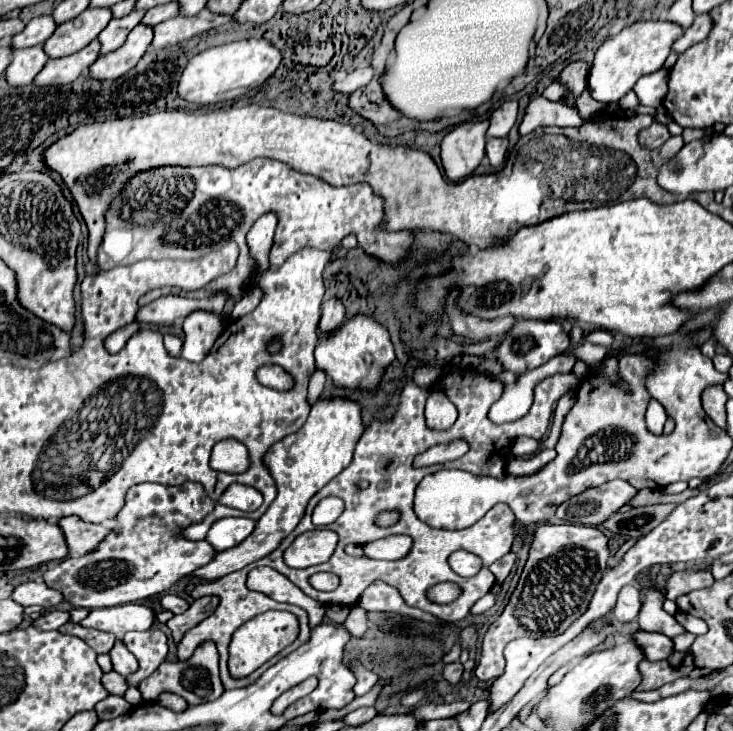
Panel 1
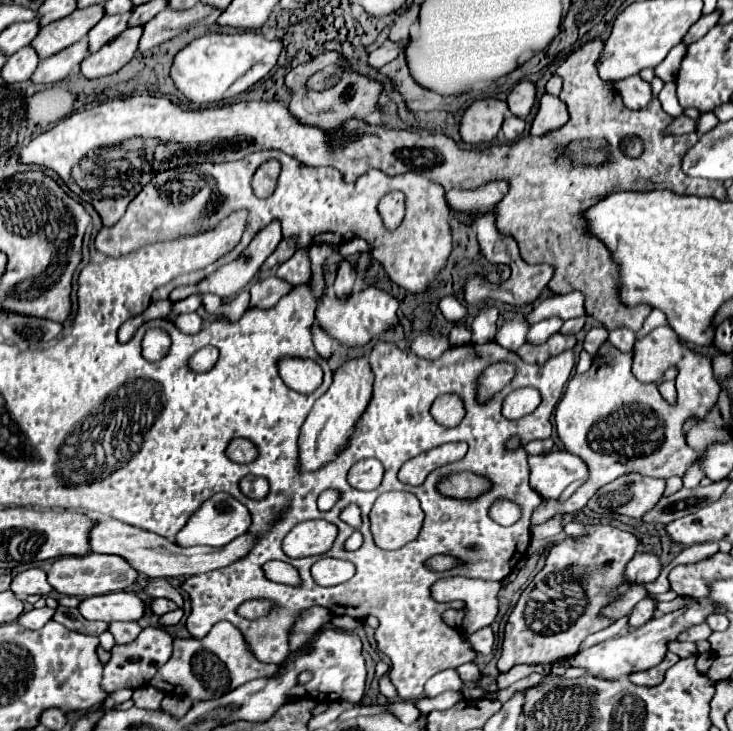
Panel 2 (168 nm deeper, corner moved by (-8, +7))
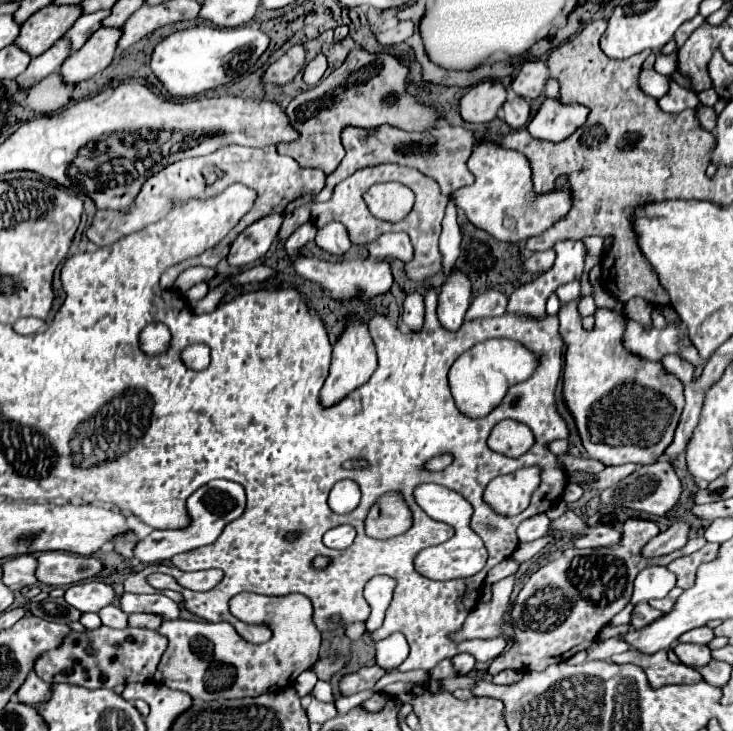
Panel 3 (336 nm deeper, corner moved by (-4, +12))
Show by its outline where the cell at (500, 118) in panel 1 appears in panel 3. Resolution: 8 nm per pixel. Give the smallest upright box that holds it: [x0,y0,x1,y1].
[511,60,549,100]

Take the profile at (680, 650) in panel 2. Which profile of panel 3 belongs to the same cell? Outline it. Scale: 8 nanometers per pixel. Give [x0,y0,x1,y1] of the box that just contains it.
[673,644,711,666]

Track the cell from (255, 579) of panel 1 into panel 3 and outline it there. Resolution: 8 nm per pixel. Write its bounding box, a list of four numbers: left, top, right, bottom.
[153,594,321,700]

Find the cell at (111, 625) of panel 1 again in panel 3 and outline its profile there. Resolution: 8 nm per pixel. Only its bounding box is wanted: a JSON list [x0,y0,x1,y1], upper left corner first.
[65,580,117,612]

